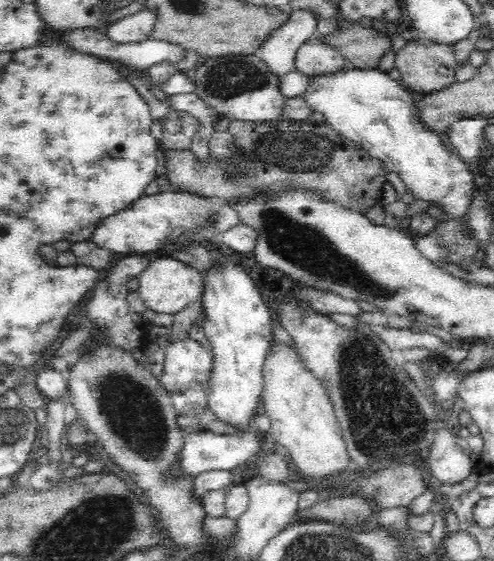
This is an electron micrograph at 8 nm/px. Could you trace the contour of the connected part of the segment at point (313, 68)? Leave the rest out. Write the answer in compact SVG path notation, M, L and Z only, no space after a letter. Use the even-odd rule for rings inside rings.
M310 39L299 47L295 71L313 78L321 75L335 75L339 71L348 69L348 66L339 51L326 47L315 39Z

